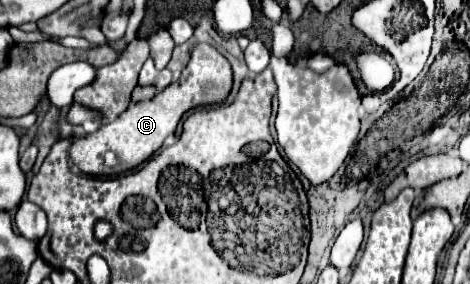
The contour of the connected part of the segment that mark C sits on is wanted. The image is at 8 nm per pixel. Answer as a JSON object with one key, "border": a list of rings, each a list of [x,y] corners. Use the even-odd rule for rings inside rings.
{"border":[[[197,44],[191,54],[189,64],[185,66],[185,70],[177,82],[173,82],[165,90],[157,92],[151,100],[141,100],[137,104],[129,104],[129,108],[123,114],[119,114],[111,122],[105,122],[93,134],[73,140],[73,144],[69,148],[71,162],[83,174],[89,174],[89,176],[107,176],[107,174],[121,174],[121,172],[133,170],[139,164],[143,164],[153,152],[157,152],[161,148],[163,140],[175,132],[181,116],[187,110],[201,106],[201,104],[221,102],[229,94],[231,84],[233,84],[233,72],[231,72],[227,58],[209,44]],[[109,150],[113,150],[119,158],[119,164],[113,168],[103,164],[103,156]]]}

